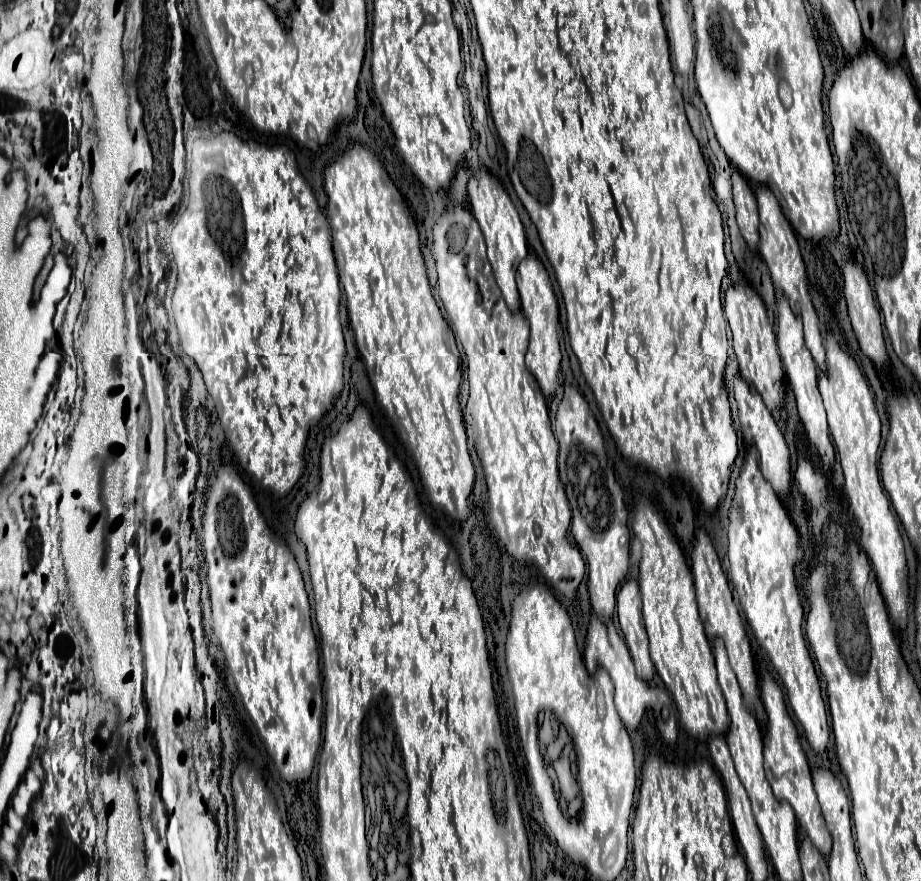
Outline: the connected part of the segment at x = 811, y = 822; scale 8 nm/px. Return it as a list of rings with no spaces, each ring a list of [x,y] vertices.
[[[768,672],[762,674],[760,678],[760,696],[768,714],[768,726],[766,726],[766,736],[764,736],[764,770],[766,770],[766,778],[774,790],[774,796],[778,800],[786,800],[792,804],[794,812],[796,812],[796,820],[800,824],[800,828],[808,834],[808,838],[812,840],[812,844],[824,854],[830,854],[830,846],[832,846],[832,838],[830,832],[826,828],[826,822],[822,818],[816,794],[814,794],[814,786],[812,786],[812,776],[810,776],[810,768],[806,762],[806,754],[802,752],[802,746],[798,742],[798,732],[794,728],[794,722],[790,720],[786,706],[784,706],[784,696],[780,686],[776,684],[776,680],[770,678]]]

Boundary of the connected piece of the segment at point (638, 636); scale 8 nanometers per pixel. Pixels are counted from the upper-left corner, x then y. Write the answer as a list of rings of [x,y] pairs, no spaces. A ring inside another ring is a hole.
[[[628,580],[622,584],[620,592],[616,594],[616,610],[618,622],[630,650],[630,656],[636,666],[636,674],[642,680],[652,680],[654,664],[648,654],[648,636],[642,624],[642,600],[636,580]]]

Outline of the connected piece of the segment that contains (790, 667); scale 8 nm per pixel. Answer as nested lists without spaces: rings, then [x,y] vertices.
[[[754,448],[748,450],[742,472],[736,480],[736,496],[728,524],[728,560],[728,576],[740,598],[740,606],[756,636],[756,642],[768,654],[770,664],[780,676],[788,704],[798,718],[812,750],[824,752],[830,736],[828,716],[820,694],[816,668],[802,634],[804,608],[794,576],[794,566],[800,560],[800,536],[776,492],[764,480]]]

